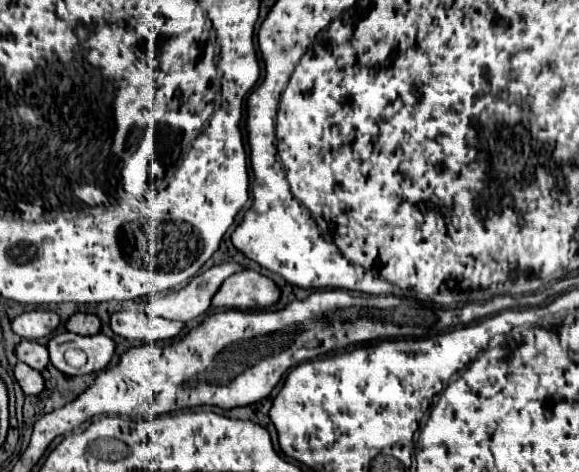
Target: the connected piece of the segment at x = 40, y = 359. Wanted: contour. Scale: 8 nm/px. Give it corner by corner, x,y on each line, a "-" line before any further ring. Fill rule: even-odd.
24,339
22,343
18,343
16,355
18,355
18,359
20,359
22,363
26,363
26,365
38,369
38,371
42,371
42,369
50,363
48,349
46,349
44,345
36,343
36,341
26,341
26,339

